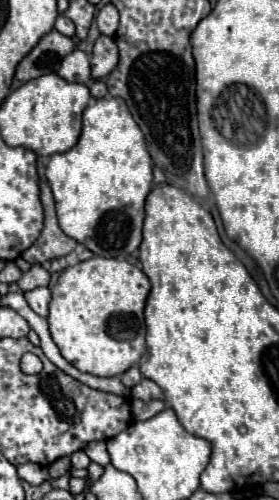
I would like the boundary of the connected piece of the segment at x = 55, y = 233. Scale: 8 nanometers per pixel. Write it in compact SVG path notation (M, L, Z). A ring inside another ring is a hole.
M46 182L40 184L40 200L44 206L44 230L40 238L22 254L22 258L30 264L42 264L46 260L54 260L60 256L70 254L78 242L70 236L66 236L56 220L56 208L54 208L54 198L52 190Z

